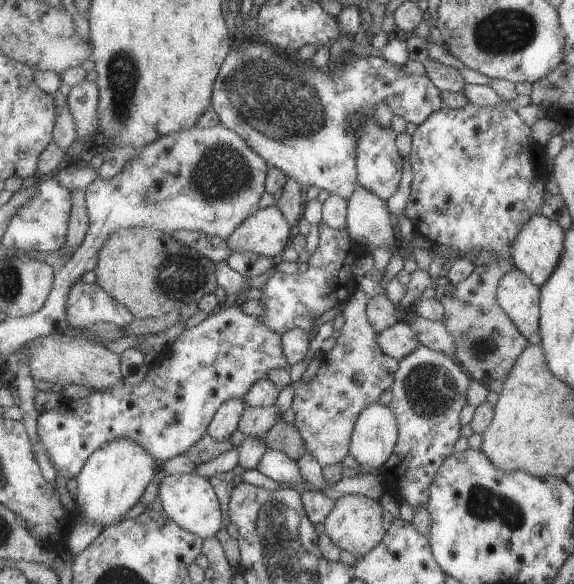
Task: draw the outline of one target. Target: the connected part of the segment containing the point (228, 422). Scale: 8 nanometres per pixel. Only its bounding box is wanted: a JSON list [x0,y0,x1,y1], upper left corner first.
[206,399,245,441]

